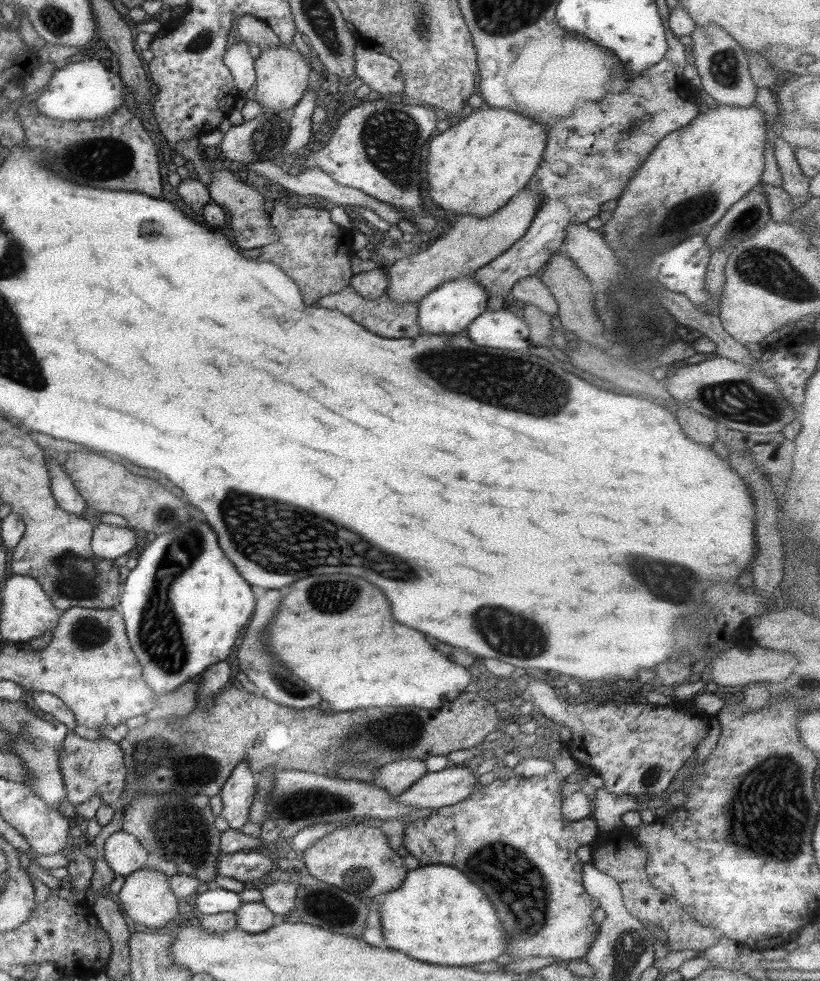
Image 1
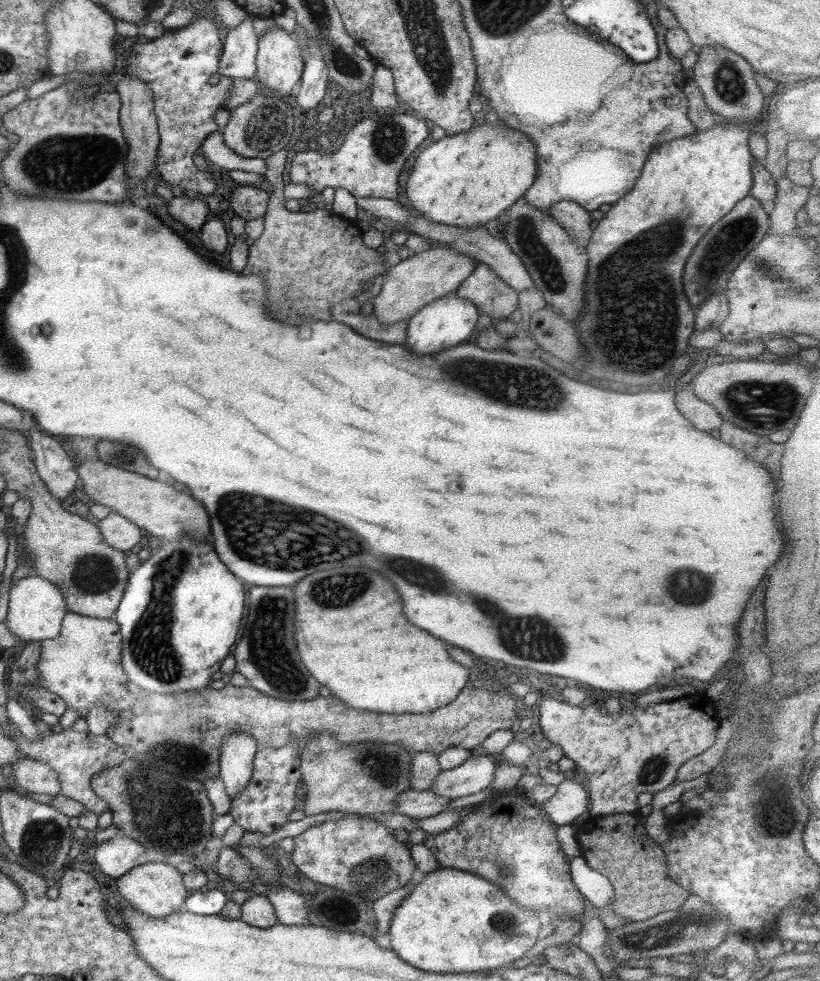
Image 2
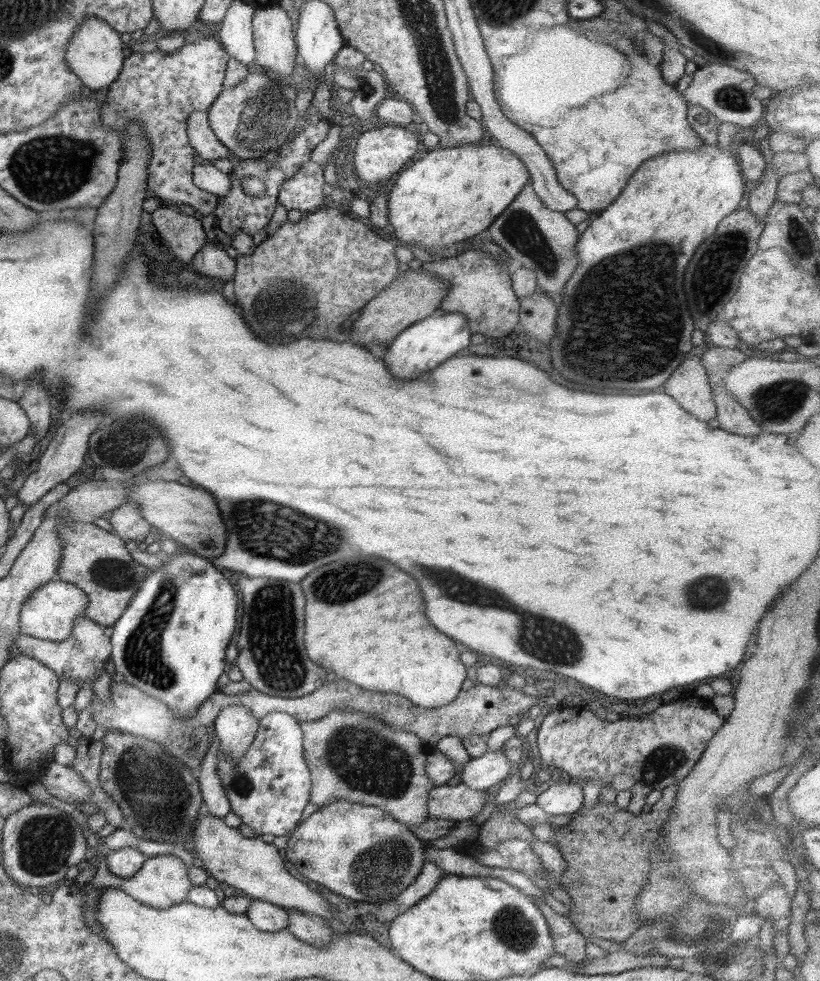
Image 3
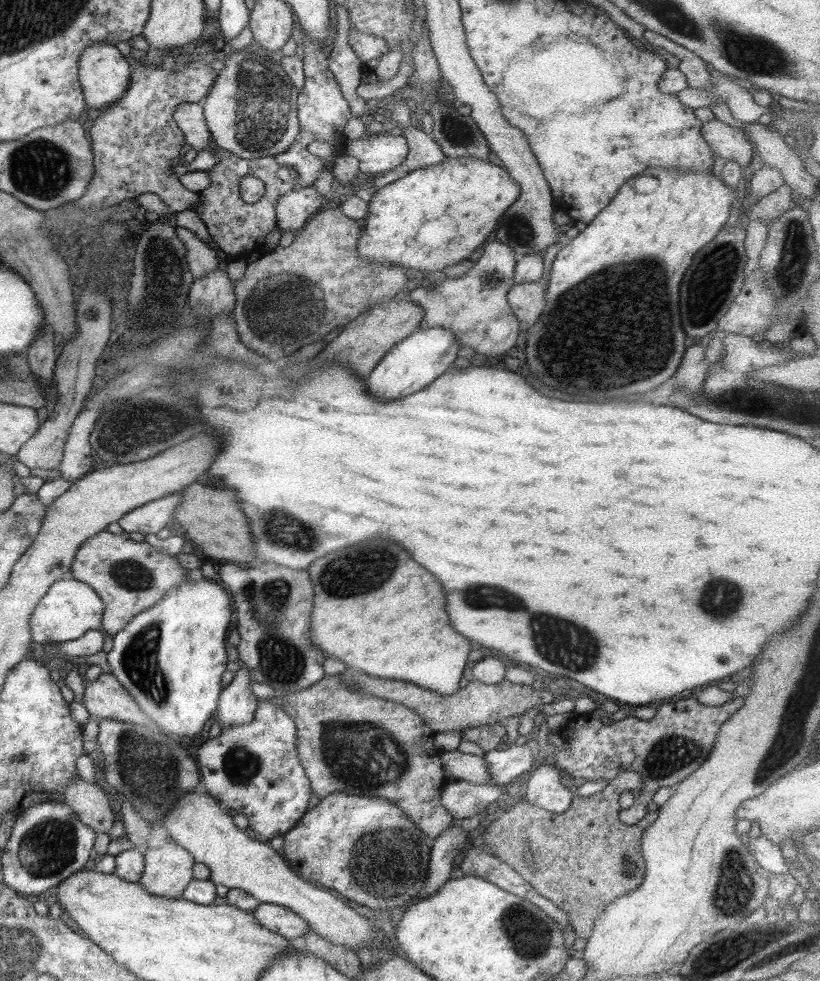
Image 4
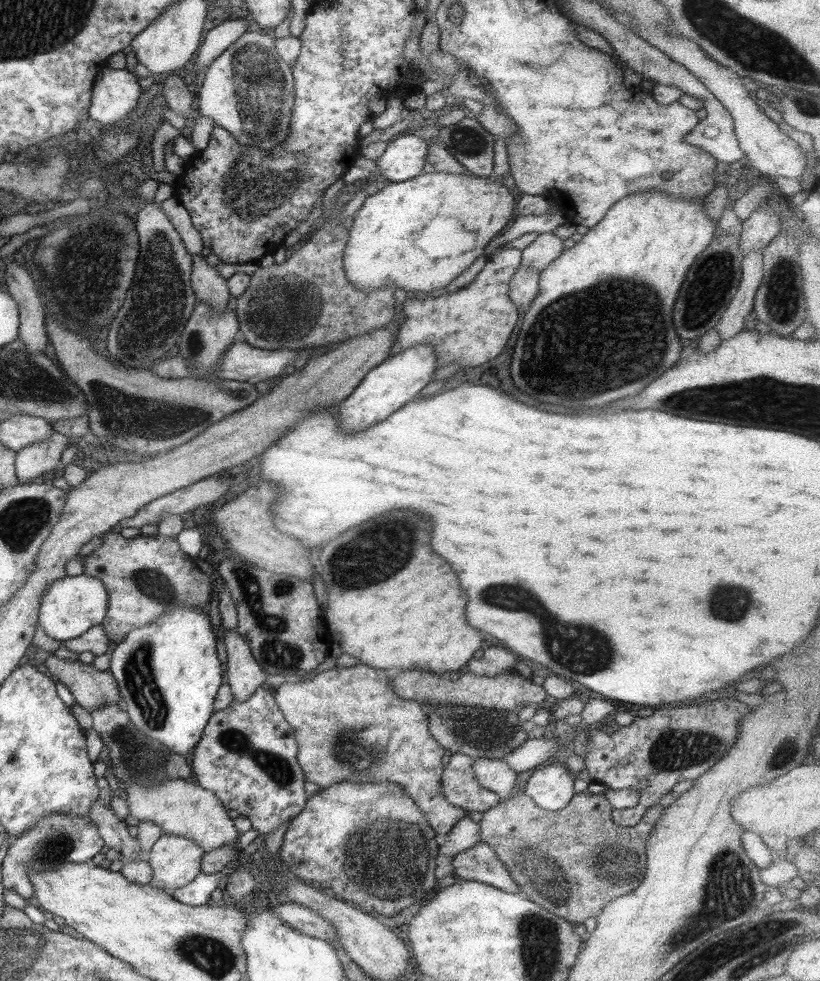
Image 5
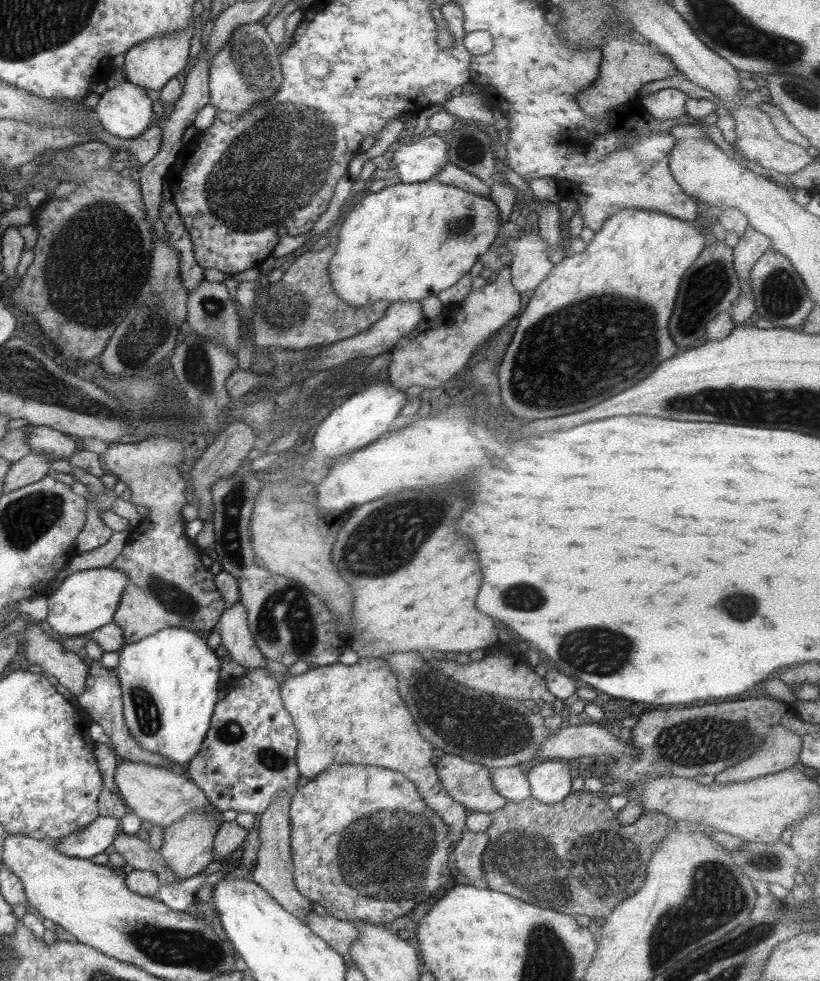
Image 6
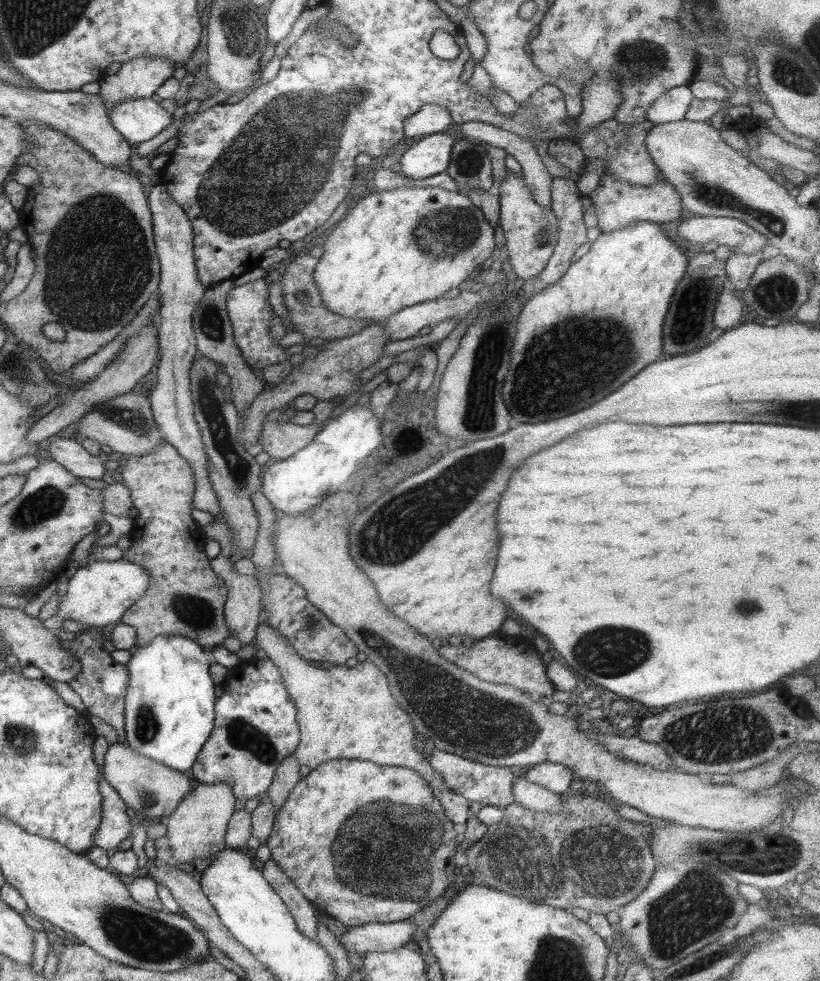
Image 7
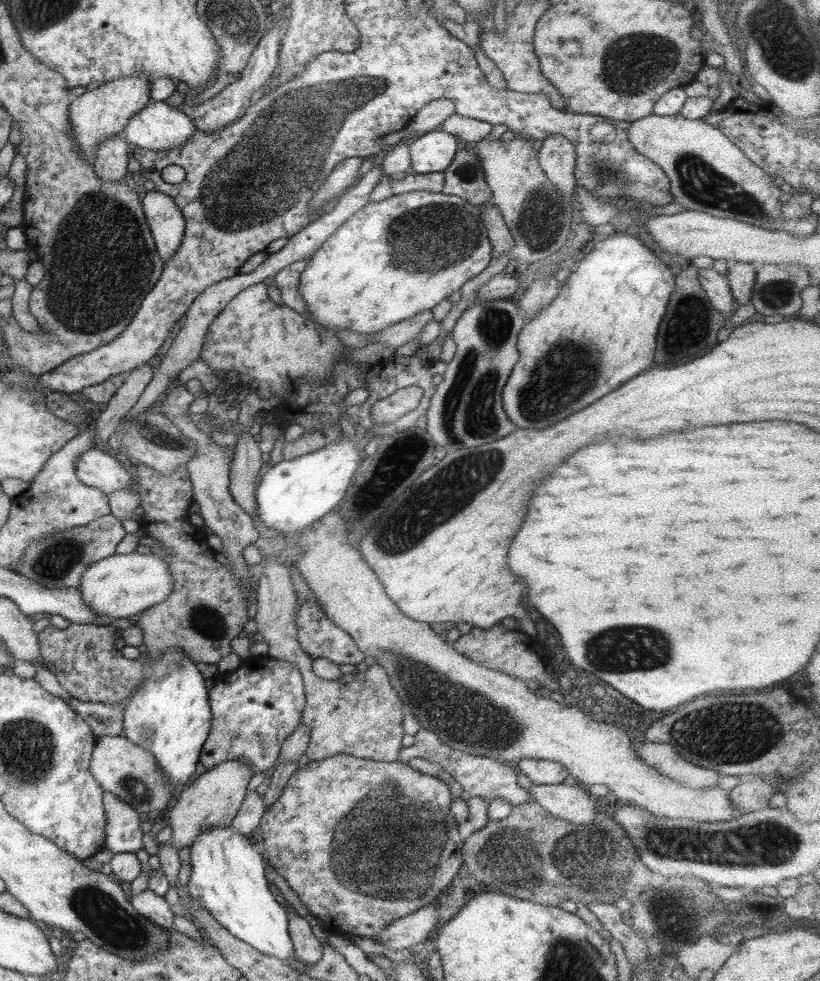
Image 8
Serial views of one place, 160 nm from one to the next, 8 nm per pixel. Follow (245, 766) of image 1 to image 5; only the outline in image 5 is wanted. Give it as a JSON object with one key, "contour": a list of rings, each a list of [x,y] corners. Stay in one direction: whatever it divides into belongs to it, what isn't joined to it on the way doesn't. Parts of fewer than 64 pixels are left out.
{"contour":[[[235,629],[223,632],[226,648],[227,668],[225,678],[235,702],[247,700],[268,675],[253,658],[247,641],[244,641]]]}

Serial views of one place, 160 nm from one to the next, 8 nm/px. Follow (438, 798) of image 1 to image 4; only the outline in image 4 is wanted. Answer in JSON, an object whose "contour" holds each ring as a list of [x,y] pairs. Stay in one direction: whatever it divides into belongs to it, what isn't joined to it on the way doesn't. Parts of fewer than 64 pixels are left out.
{"contour":[[[531,742],[522,746],[516,746],[514,744],[506,744],[499,749],[488,751],[484,753],[483,760],[488,764],[489,774],[490,774],[490,782],[489,784],[495,784],[501,786],[505,783],[515,782],[517,776],[521,776],[523,772],[527,772],[533,762],[537,762],[538,759],[532,758],[534,754],[534,747]]]}

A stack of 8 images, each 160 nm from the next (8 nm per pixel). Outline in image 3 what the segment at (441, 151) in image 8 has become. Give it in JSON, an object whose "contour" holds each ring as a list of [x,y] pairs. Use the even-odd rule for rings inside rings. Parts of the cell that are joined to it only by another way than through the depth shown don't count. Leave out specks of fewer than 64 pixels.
{"contour":[[[373,123],[368,125],[365,132],[358,136],[353,153],[353,164],[357,176],[365,182],[383,184],[394,173],[401,171],[417,150],[417,137],[414,127]],[[381,126],[381,128],[377,128]]]}

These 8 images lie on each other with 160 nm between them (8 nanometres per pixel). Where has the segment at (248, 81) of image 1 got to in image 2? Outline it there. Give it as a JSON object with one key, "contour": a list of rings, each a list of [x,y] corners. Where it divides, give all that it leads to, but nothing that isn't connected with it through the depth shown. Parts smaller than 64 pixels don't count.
{"contour":[[[253,16],[245,17],[228,30],[218,58],[217,74],[209,78],[209,84],[216,84],[219,76],[231,79],[253,76],[256,71],[257,38],[253,31],[252,18]]]}

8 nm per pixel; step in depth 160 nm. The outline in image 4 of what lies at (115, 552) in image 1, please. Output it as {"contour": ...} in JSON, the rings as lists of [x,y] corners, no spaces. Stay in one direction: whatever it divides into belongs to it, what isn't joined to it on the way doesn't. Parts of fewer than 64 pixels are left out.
{"contour":[[[173,493],[152,500],[124,514],[119,518],[117,524],[123,530],[123,534],[129,532],[139,532],[143,535],[157,534],[172,519],[174,508],[181,499],[182,496],[179,493]]]}

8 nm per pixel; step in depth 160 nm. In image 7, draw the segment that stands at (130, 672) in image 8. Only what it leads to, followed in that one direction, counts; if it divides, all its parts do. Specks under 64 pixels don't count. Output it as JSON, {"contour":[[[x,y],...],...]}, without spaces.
{"contour":[[[97,628],[77,632],[72,640],[58,639],[58,643],[63,650],[75,655],[77,662],[80,664],[79,674],[66,684],[71,687],[85,705],[84,714],[97,716],[101,722],[113,727],[119,742],[123,743],[125,738],[124,699],[129,683],[126,665],[115,663],[110,653],[101,649],[103,638],[101,631]]]}

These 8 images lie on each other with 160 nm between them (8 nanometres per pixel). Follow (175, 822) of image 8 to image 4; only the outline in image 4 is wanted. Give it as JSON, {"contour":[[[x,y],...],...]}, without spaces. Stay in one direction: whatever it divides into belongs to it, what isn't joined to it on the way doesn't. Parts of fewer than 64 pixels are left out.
{"contour":[[[173,840],[159,847],[147,847],[145,867],[138,883],[145,892],[162,897],[182,896],[185,887],[194,879],[193,857]]]}

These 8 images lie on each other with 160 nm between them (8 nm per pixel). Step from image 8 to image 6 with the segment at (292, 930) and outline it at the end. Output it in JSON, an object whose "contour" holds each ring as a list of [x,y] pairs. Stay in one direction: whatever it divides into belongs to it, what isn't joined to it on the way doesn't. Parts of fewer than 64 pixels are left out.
{"contour":[[[279,793],[275,795],[263,814],[259,816],[258,831],[260,845],[257,851],[254,869],[249,873],[249,878],[255,881],[265,892],[268,892],[287,912],[296,916],[300,921],[306,920],[311,909],[312,901],[305,898],[296,888],[292,877],[292,862],[290,859],[290,842],[288,836],[289,816],[288,808],[290,796]]]}

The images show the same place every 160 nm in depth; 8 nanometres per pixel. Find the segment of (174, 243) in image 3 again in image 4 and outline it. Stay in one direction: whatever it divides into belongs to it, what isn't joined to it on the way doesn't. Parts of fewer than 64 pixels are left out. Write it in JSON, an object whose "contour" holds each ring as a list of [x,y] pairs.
{"contour":[[[175,227],[174,232],[177,234],[177,238],[181,242],[184,242],[186,248],[185,260],[189,273],[194,280],[218,268],[218,258],[216,257],[215,251],[205,243],[202,243],[195,234],[180,227]]]}

